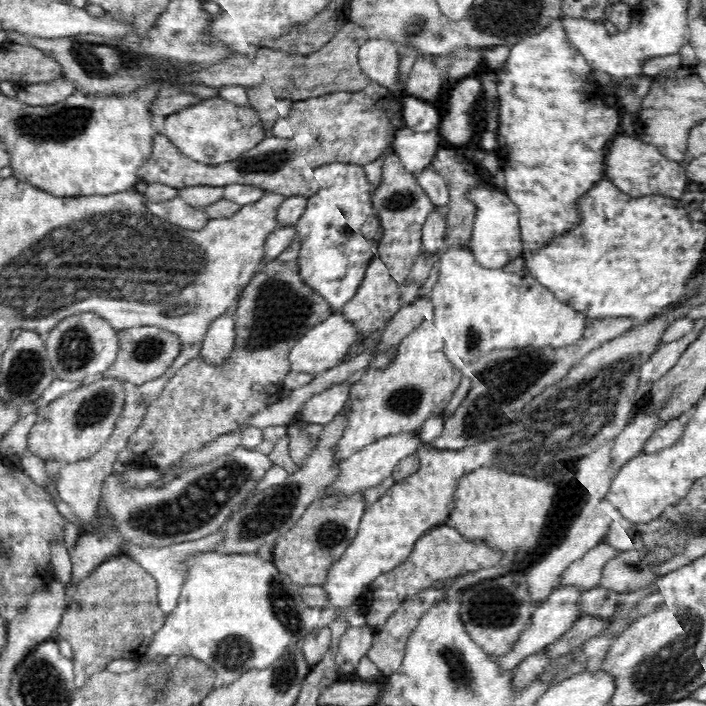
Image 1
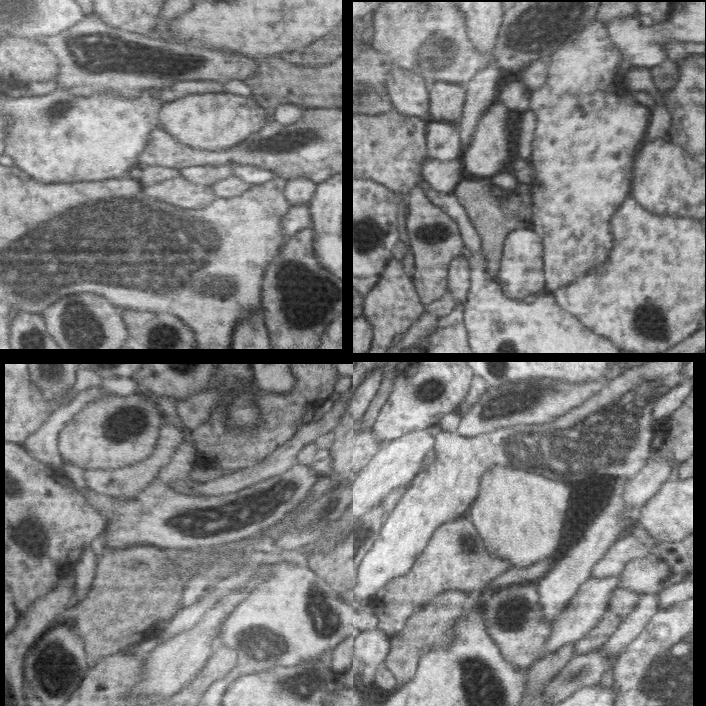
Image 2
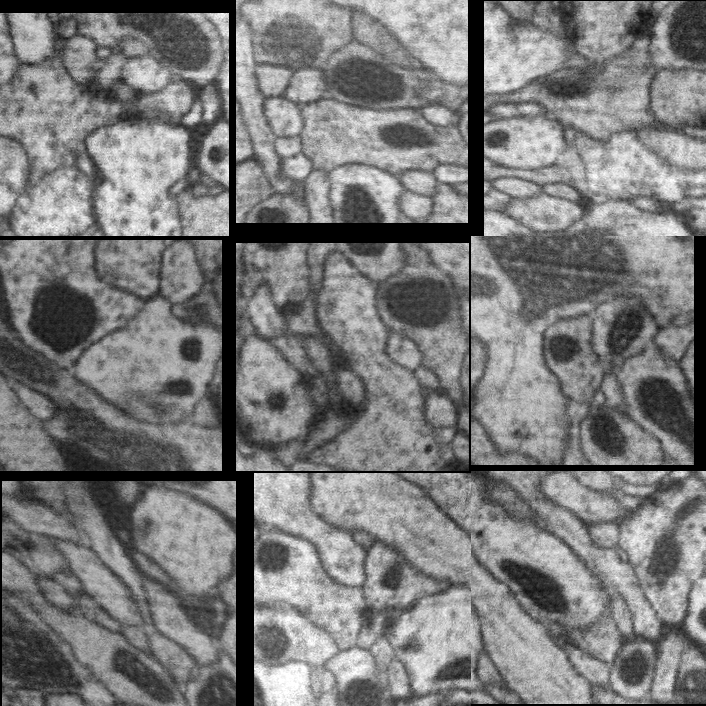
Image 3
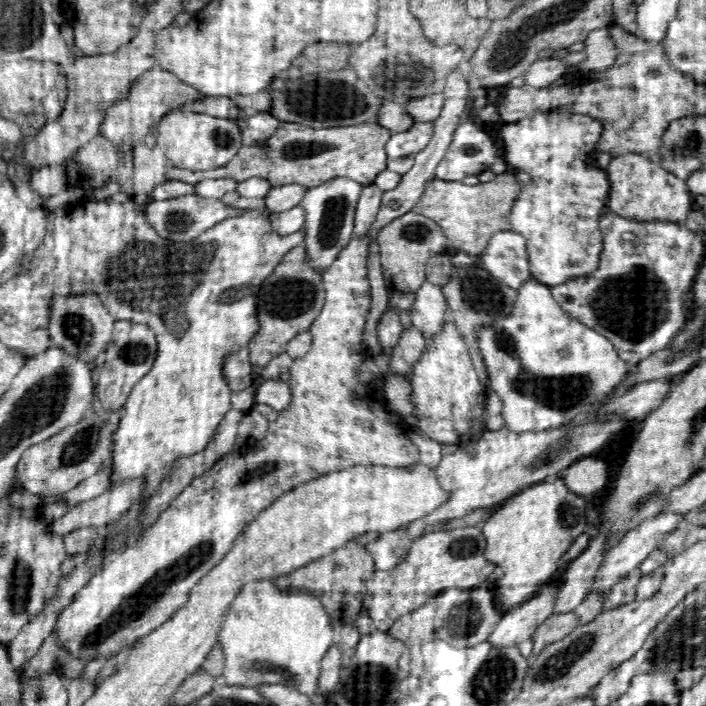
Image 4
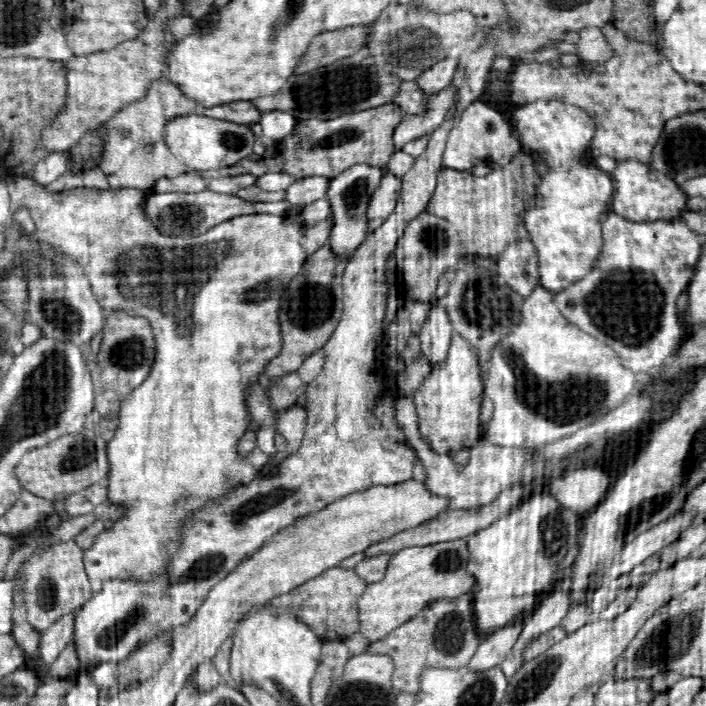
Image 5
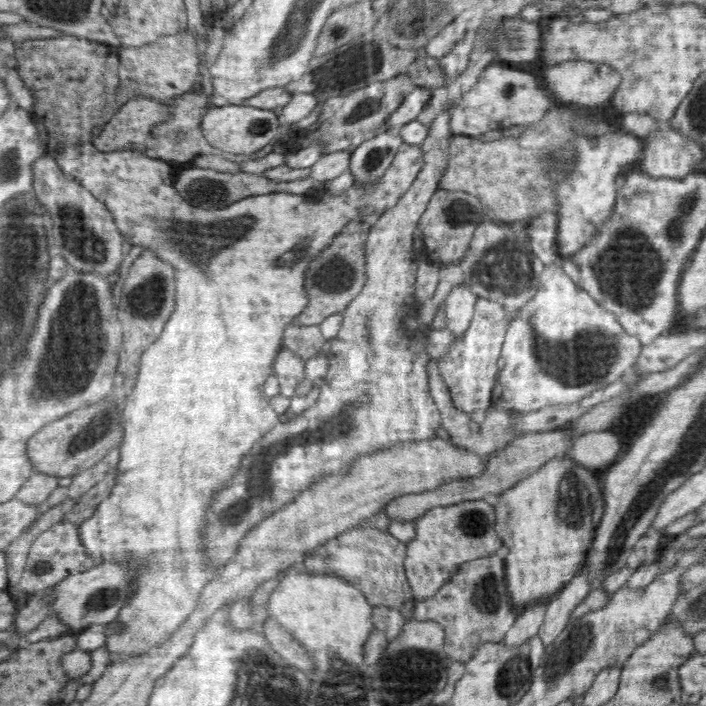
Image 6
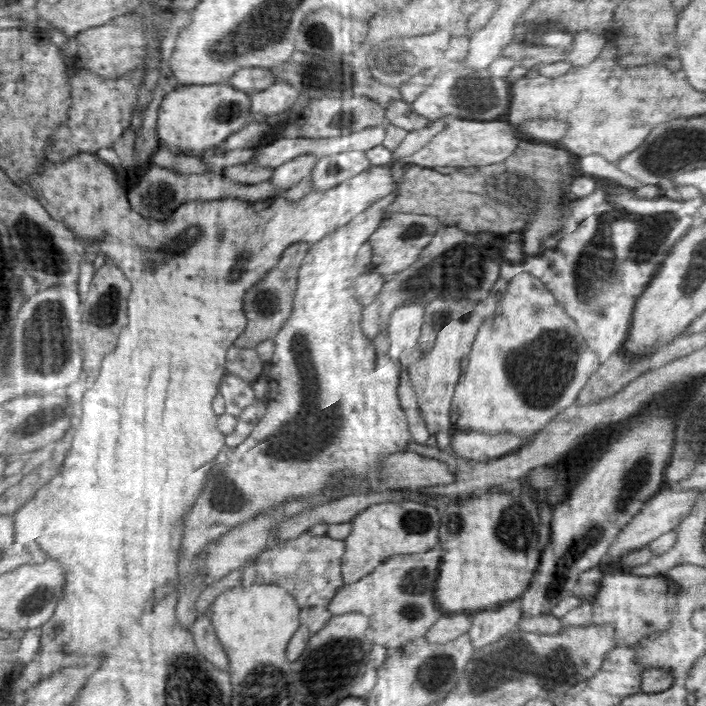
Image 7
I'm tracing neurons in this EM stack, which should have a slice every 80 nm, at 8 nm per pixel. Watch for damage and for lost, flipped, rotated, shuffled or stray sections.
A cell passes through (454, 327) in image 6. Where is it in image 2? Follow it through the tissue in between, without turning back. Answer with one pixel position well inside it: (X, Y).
(458, 285)

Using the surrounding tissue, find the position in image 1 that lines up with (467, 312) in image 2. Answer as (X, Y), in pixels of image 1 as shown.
(438, 289)

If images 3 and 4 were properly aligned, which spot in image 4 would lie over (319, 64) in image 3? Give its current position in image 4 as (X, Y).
(377, 93)

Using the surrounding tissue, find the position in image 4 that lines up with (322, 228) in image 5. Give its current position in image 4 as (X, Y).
(304, 231)

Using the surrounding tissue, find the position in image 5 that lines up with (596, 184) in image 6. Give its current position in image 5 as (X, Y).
(577, 222)

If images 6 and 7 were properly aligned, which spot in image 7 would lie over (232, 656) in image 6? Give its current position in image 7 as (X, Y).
(165, 660)

